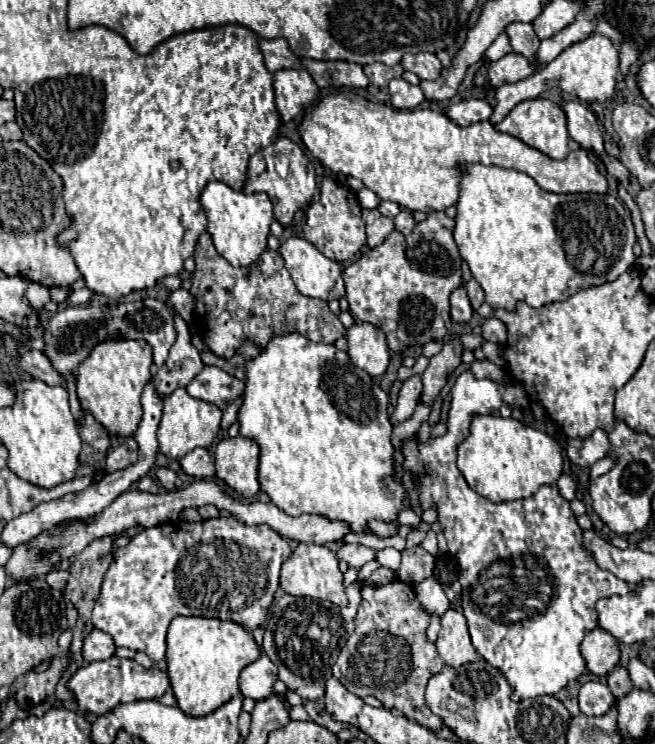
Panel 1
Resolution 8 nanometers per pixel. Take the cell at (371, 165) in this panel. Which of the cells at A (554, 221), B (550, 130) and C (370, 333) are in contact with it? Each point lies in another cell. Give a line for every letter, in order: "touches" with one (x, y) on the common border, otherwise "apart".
A: touches (518, 171)
B: touches (530, 145)
C: apart

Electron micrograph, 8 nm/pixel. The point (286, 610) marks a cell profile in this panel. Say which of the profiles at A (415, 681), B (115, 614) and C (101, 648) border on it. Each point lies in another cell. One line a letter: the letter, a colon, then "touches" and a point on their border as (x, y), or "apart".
A: touches (347, 637)
B: touches (267, 613)
C: apart

